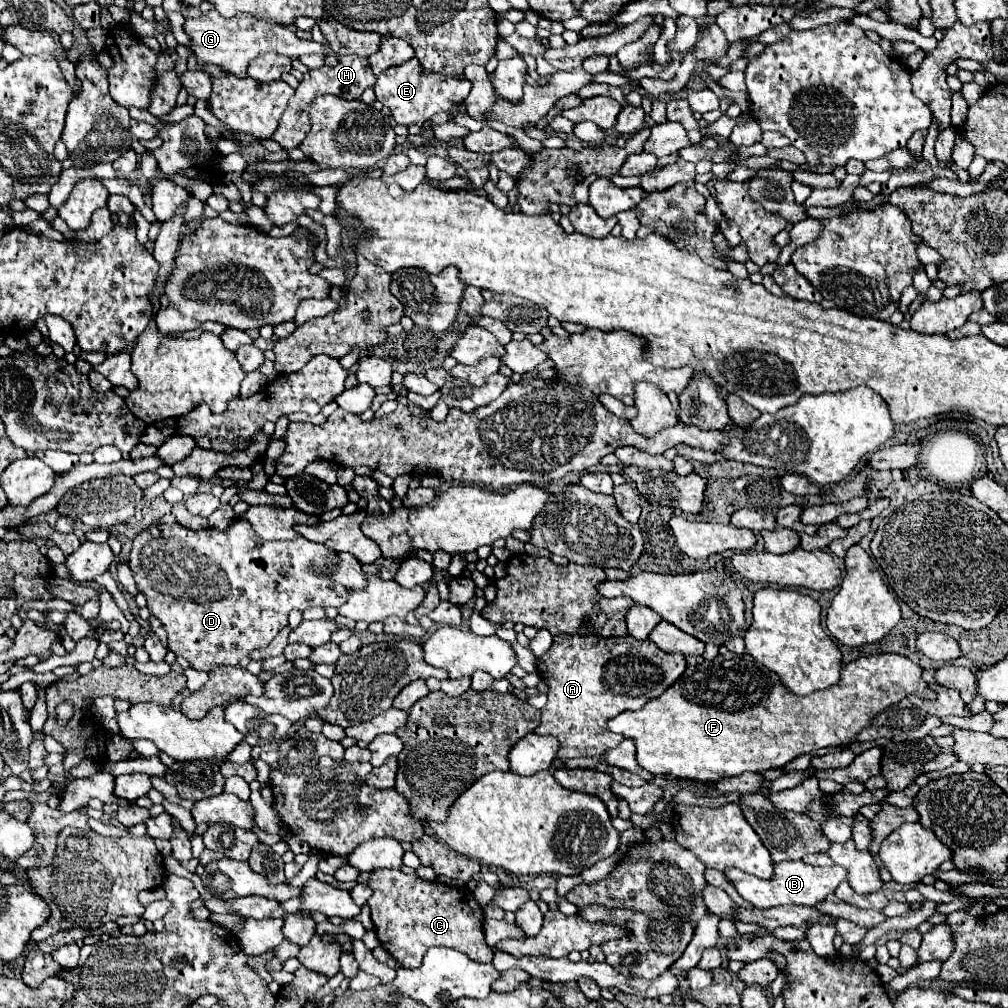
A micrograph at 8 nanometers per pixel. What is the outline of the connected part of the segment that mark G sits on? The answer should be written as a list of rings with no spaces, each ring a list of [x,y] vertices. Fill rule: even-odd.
[[[208,11],[208,13],[202,13],[198,19],[186,19],[184,31],[190,37],[190,43],[186,47],[190,49],[190,55],[196,57],[198,65],[218,65],[238,77],[246,77],[248,63],[256,59],[258,53],[264,53],[264,51],[274,51],[290,59],[296,59],[304,53],[322,51],[320,43],[298,39],[294,31],[284,25],[276,25],[276,23],[268,23],[268,21],[260,21],[244,15],[224,19],[216,11]]]

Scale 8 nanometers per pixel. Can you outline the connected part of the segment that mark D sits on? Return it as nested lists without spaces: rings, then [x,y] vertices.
[[[234,521],[226,531],[218,531],[218,529],[192,531],[192,529],[186,529],[178,523],[150,525],[140,535],[134,537],[132,551],[130,551],[130,557],[128,557],[128,565],[134,573],[136,587],[146,597],[146,607],[152,611],[152,615],[162,623],[164,631],[168,633],[168,647],[176,655],[184,657],[190,663],[192,669],[198,669],[198,671],[208,671],[208,669],[212,669],[212,665],[238,665],[240,657],[248,657],[250,651],[266,647],[276,637],[276,633],[282,627],[286,627],[286,617],[292,609],[304,611],[306,607],[312,607],[312,605],[320,605],[320,607],[340,607],[340,605],[344,605],[344,601],[348,599],[348,591],[342,585],[336,585],[334,581],[328,581],[326,571],[324,571],[324,567],[332,565],[332,561],[336,561],[336,553],[332,553],[330,549],[324,549],[324,545],[316,545],[312,541],[306,541],[304,537],[298,537],[298,539],[292,539],[292,541],[264,541],[264,539],[256,537],[256,533],[252,533],[252,527],[244,525],[244,521]]]

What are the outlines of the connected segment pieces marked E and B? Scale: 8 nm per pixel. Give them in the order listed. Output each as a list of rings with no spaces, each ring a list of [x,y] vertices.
[[[412,57],[410,61],[391,67],[382,73],[374,85],[374,91],[376,91],[376,99],[390,109],[396,123],[412,125],[416,121],[428,121],[432,115],[440,111],[448,111],[460,101],[464,101],[470,93],[470,81],[464,77],[426,73],[420,61]]]
[[[782,861],[774,865],[774,875],[770,879],[760,879],[756,875],[748,875],[740,869],[726,869],[724,875],[728,881],[736,887],[738,895],[760,907],[776,907],[776,905],[816,905],[824,901],[826,895],[834,893],[834,889],[844,881],[846,869],[840,869],[838,865],[834,867],[812,867],[806,865],[804,861]]]

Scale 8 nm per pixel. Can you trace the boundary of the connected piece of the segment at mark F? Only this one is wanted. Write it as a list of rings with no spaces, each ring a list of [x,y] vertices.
[[[726,653],[726,655],[716,655],[716,659],[712,661],[702,661],[700,665],[696,667],[686,667],[688,671],[688,697],[684,697],[684,685],[672,685],[668,687],[660,697],[656,699],[650,699],[642,709],[638,711],[622,711],[620,715],[616,715],[614,719],[608,721],[608,731],[612,733],[620,733],[622,737],[626,739],[632,739],[634,745],[636,745],[636,761],[638,765],[652,773],[652,775],[672,775],[672,777],[678,777],[678,779],[698,779],[698,781],[708,781],[708,779],[716,779],[716,777],[732,777],[732,775],[740,775],[744,771],[768,771],[768,769],[780,769],[784,767],[786,763],[790,763],[792,759],[800,757],[800,755],[808,755],[812,751],[818,751],[818,749],[826,749],[826,747],[832,747],[832,745],[848,745],[856,739],[856,733],[860,733],[860,729],[864,729],[864,725],[868,725],[868,721],[880,713],[880,709],[888,709],[888,705],[904,699],[906,695],[914,693],[922,699],[932,699],[934,693],[932,689],[922,681],[920,673],[922,669],[912,663],[908,657],[902,657],[902,655],[894,655],[894,653],[882,653],[882,655],[870,655],[870,657],[860,657],[856,661],[850,661],[848,665],[842,667],[842,677],[836,685],[832,687],[826,687],[826,689],[820,689],[820,691],[814,691],[806,697],[800,697],[800,695],[794,695],[790,693],[788,689],[784,689],[784,685],[778,681],[776,673],[772,673],[770,669],[766,669],[764,665],[760,665],[758,661],[754,661],[748,653],[742,653],[742,655],[736,655],[736,653]]]

